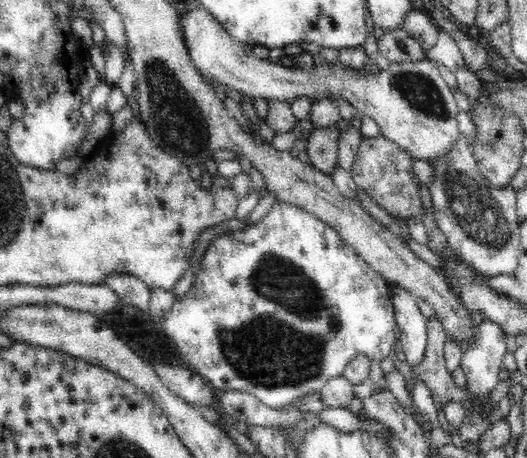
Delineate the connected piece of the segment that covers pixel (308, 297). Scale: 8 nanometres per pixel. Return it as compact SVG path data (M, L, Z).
M276 202L257 223L222 234L210 241L190 290L184 297L178 297L172 309L164 313L164 317L158 322L165 334L178 346L185 364L210 383L218 394L227 389L244 391L254 395L264 405L277 410L292 406L300 396L319 392L329 379L342 376L345 366L357 355L365 355L371 361L383 360L392 353L390 349L395 341L394 327L397 325L390 301L388 281L370 267L352 246L342 241L333 226L326 225L314 217L314 214L296 205L290 205L289 202Z

